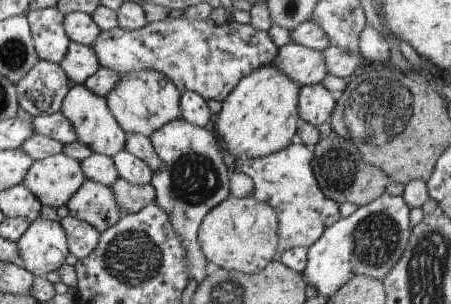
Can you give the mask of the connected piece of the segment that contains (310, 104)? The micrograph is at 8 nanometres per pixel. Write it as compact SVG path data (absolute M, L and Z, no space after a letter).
M322 83L302 85L298 94L299 116L316 127L329 122L337 102Z

